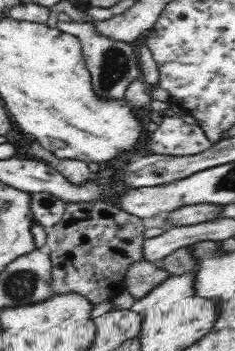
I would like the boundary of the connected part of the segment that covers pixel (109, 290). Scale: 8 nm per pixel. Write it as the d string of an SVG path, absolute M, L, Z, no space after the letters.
M73 202L65 203L61 220L47 228L48 236L44 250L51 259L51 292L49 298L56 294L81 293L95 305L105 300L113 300L124 291L122 283L127 268L141 260L141 246L145 242L143 219L107 202Z

